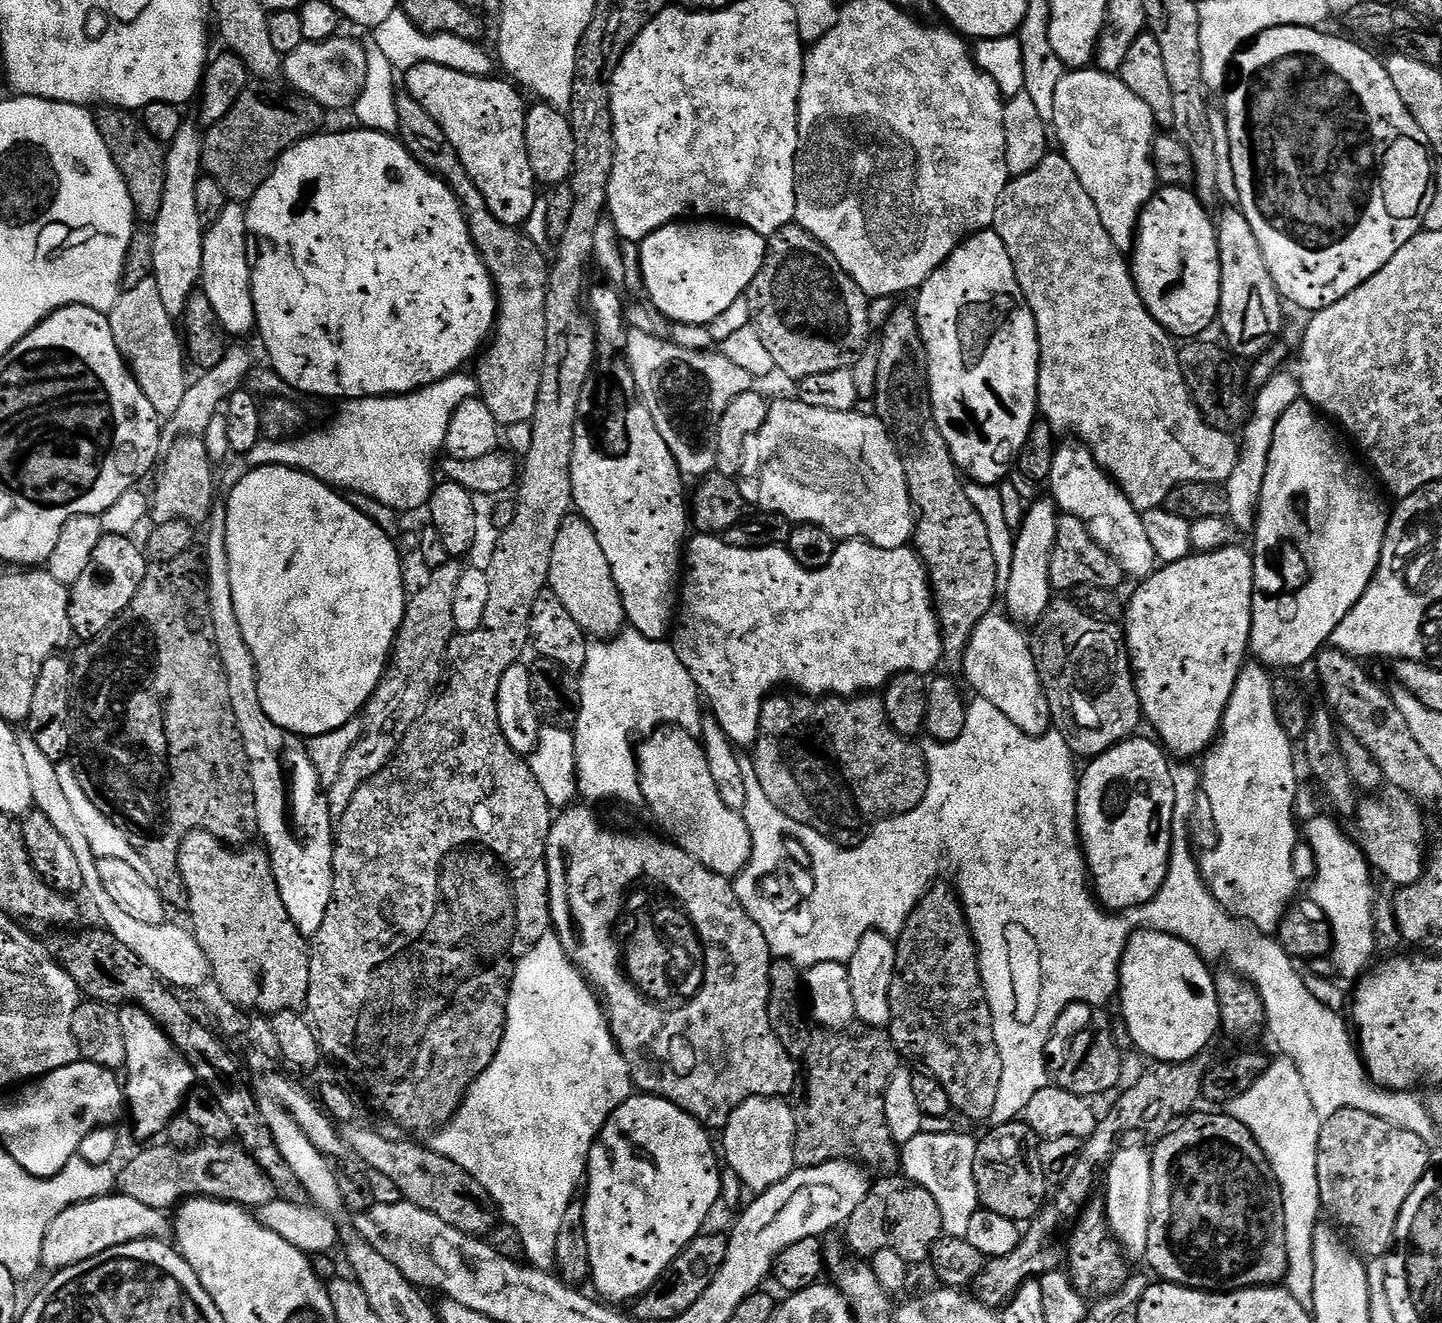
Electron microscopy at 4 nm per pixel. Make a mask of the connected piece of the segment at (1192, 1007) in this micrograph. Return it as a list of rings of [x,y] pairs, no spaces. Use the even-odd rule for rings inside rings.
[[[1142,928],[1133,932],[1120,960],[1119,1015],[1130,1030],[1135,1051],[1145,1052],[1149,1061],[1162,1064],[1181,1064],[1205,1051],[1204,1047],[1221,1031],[1220,1003],[1216,993],[1216,977],[1209,961],[1203,960],[1185,940]]]

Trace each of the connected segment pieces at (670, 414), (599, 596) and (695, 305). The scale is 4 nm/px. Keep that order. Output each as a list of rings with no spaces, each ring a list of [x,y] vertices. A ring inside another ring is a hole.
[[[632,330],[627,333],[623,355],[626,357],[628,369],[632,371],[632,383],[635,391],[640,391],[639,399],[650,410],[654,418],[654,426],[658,426],[658,434],[666,446],[670,446],[670,454],[674,454],[680,475],[685,478],[703,478],[716,472],[718,458],[718,426],[722,422],[722,414],[726,414],[726,406],[738,398],[738,394],[753,391],[754,379],[751,374],[736,366],[721,355],[719,351],[695,352],[678,346],[673,340],[655,332]]]
[[[579,514],[567,516],[562,522],[562,530],[558,530],[558,538],[554,538],[548,588],[562,598],[562,606],[566,606],[585,636],[611,640],[625,631],[624,607],[618,586],[610,574],[610,562],[606,562],[606,554],[602,554],[602,546],[598,546],[594,530]]]
[[[677,222],[654,230],[639,247],[639,279],[644,280],[651,307],[672,324],[707,326],[747,293],[762,270],[768,241],[732,222]]]

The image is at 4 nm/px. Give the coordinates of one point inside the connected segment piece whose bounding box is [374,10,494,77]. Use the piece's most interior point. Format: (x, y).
(406, 45)

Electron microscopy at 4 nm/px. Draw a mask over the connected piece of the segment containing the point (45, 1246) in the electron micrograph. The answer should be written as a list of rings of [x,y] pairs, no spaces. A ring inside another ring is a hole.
[[[109,1194],[70,1206],[50,1222],[46,1238],[42,1242],[41,1265],[49,1268],[49,1273],[61,1272],[63,1268],[78,1266],[86,1258],[94,1258],[119,1244],[135,1240],[164,1240],[170,1232],[170,1220],[158,1208],[138,1202],[138,1198]]]

